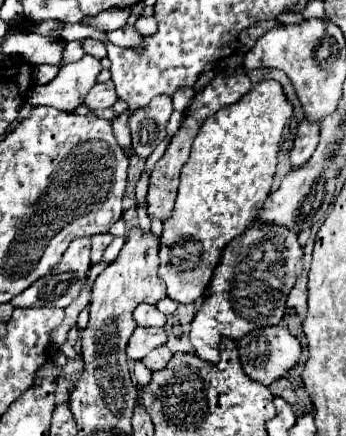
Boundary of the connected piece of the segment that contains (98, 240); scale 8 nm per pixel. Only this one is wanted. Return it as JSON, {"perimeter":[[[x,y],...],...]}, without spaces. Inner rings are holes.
{"perimeter":[[[104,233],[104,235],[94,235],[92,237],[92,265],[100,263],[102,257],[104,257],[104,251],[106,247],[112,243],[112,235],[110,233]]]}

